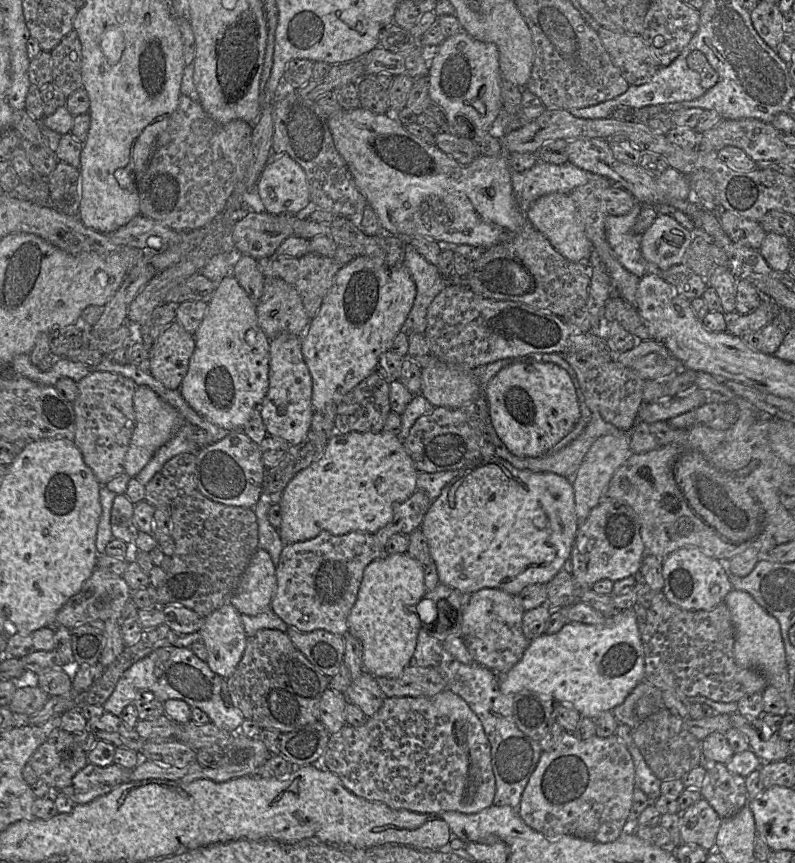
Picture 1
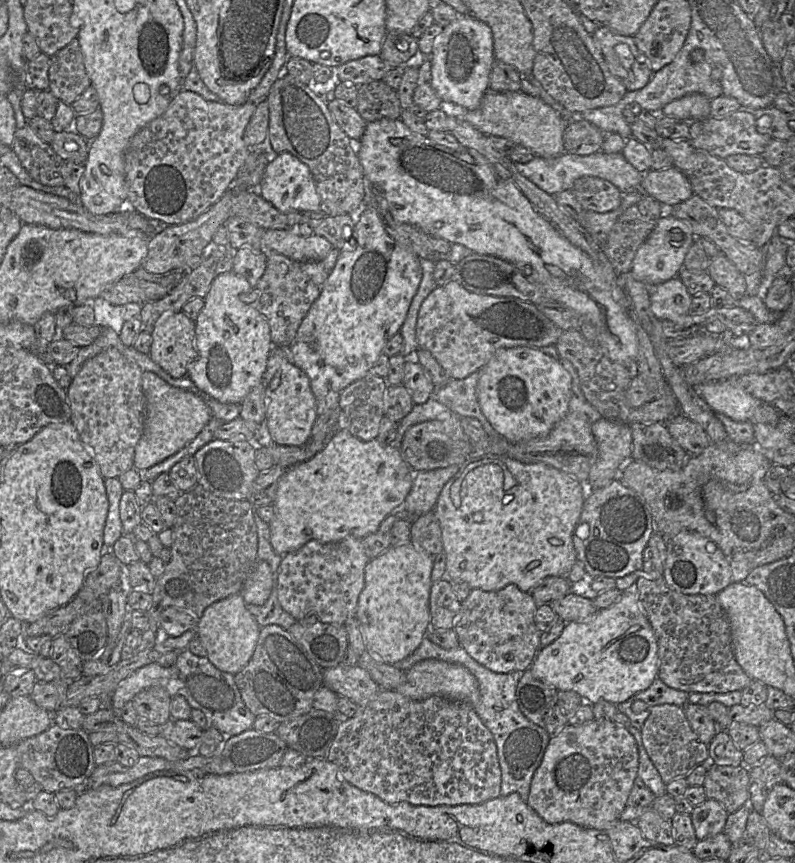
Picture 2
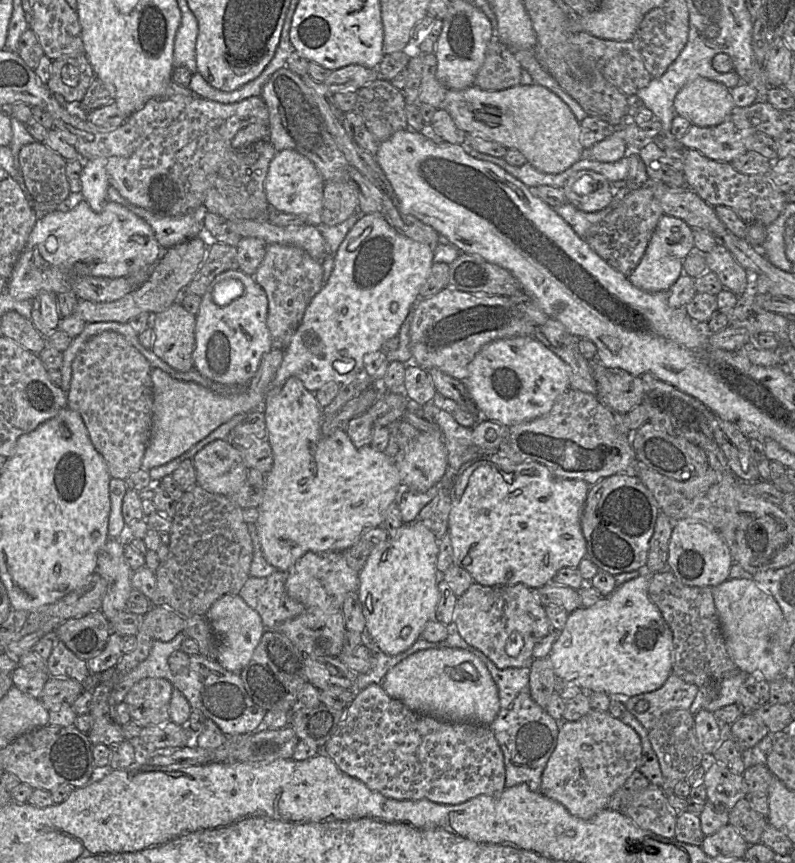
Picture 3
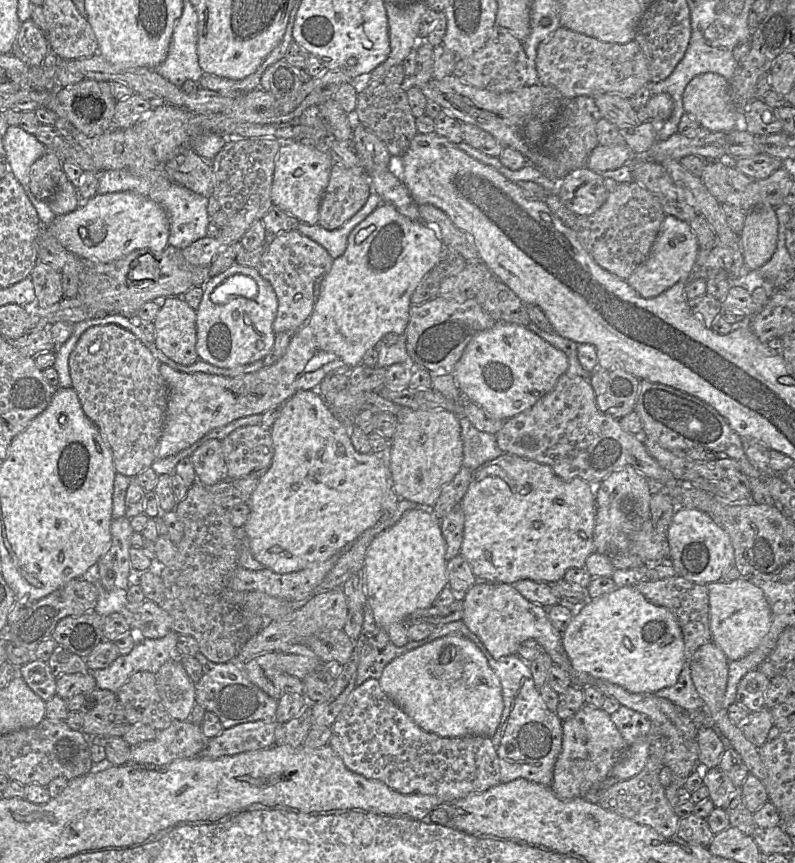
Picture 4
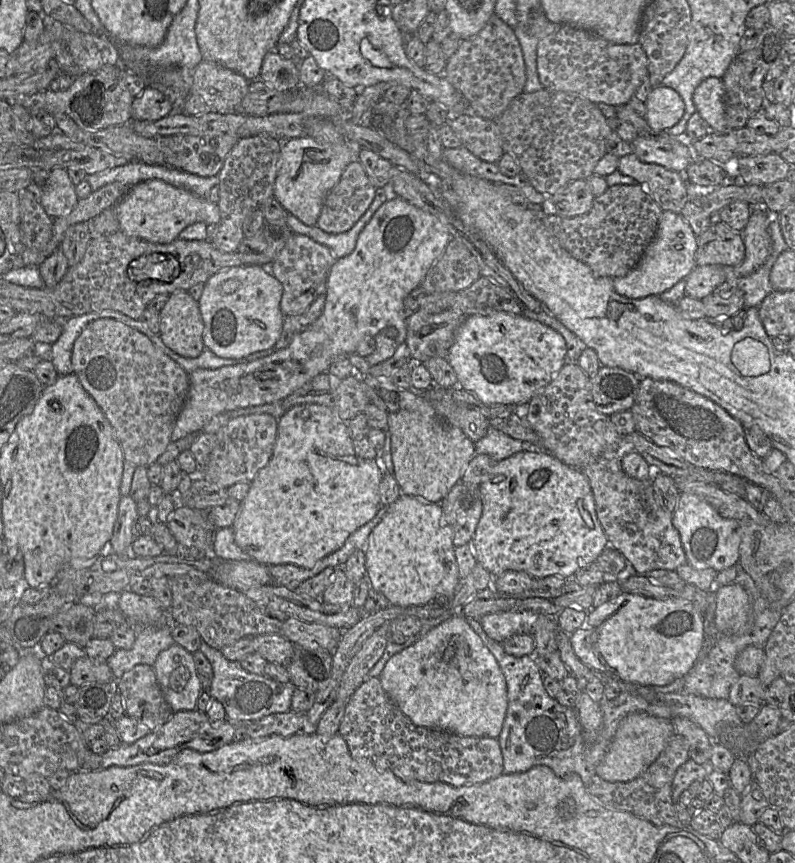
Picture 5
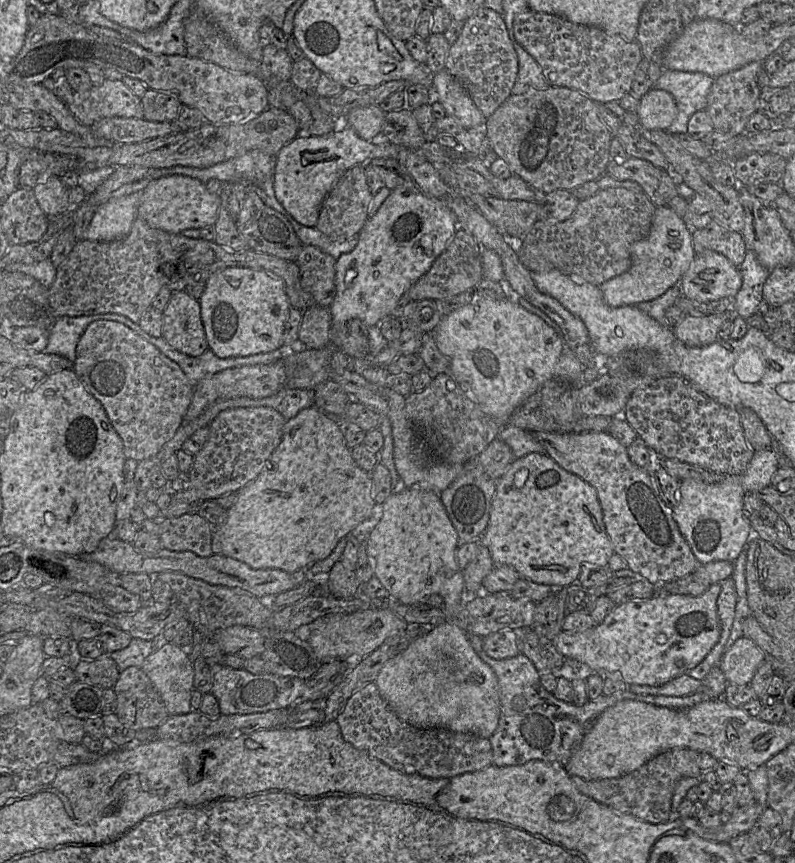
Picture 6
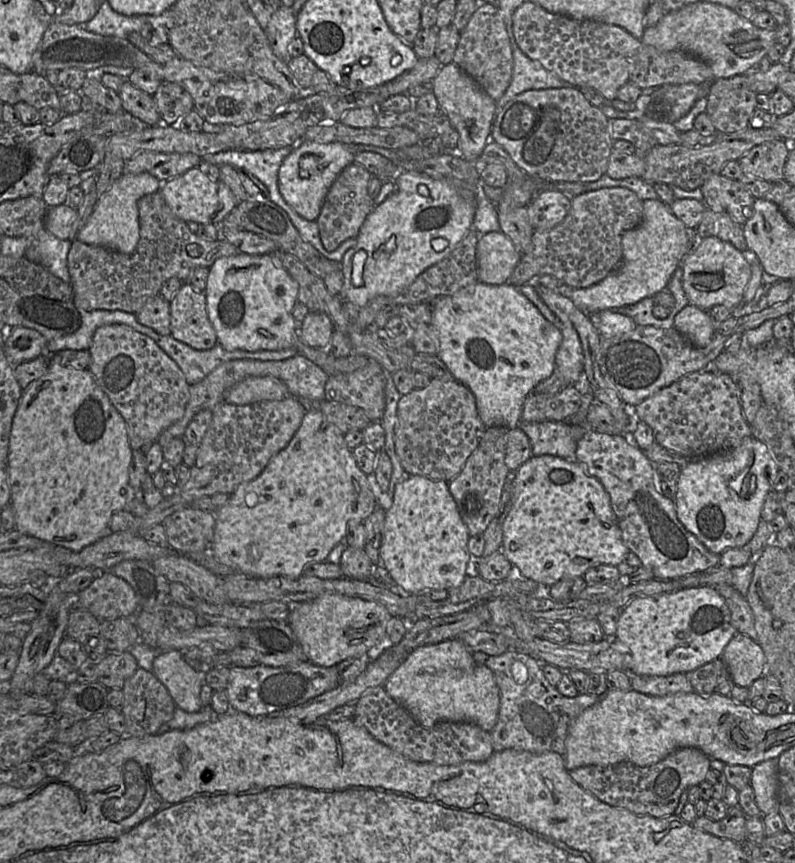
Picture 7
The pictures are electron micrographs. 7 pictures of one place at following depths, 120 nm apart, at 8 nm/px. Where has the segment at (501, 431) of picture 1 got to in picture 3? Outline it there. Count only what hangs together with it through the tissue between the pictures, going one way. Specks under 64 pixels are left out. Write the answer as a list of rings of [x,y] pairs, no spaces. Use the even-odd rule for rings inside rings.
[[[523,336],[507,339],[497,339],[485,344],[468,365],[468,374],[469,375],[464,380],[464,383],[469,391],[469,394],[473,398],[477,408],[484,416],[484,420],[499,422],[504,425],[514,425],[530,421],[532,419],[547,414],[553,407],[555,401],[570,388],[572,369],[565,361],[559,358],[556,354],[554,354],[543,343],[535,339],[533,336]]]

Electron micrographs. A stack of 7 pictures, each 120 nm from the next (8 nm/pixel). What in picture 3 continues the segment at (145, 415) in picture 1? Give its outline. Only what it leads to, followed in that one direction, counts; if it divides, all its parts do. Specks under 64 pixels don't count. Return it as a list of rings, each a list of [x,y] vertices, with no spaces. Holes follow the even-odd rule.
[[[152,368],[151,380],[152,426],[149,442],[142,460],[142,468],[148,471],[181,456],[196,443],[208,436],[213,430],[229,421],[235,415],[263,408],[265,399],[264,393],[254,392],[251,389],[248,389],[247,386],[245,390],[238,394],[221,395],[196,382],[176,379],[160,368]]]

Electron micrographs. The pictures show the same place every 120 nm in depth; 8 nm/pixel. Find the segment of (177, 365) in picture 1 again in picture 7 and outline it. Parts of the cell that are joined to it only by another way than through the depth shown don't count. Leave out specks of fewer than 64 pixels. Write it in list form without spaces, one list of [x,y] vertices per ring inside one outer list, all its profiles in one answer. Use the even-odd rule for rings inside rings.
[[[185,282],[170,301],[170,307],[171,335],[175,339],[198,350],[211,349],[217,344],[218,338],[208,316],[204,292],[196,290],[189,282]]]

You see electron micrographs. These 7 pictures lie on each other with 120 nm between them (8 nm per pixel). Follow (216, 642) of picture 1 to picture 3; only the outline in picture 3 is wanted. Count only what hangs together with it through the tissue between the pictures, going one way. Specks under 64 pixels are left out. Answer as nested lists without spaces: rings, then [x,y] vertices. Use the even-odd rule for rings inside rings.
[[[225,594],[212,604],[206,617],[218,640],[217,662],[226,670],[239,673],[251,660],[266,631],[259,613],[252,609],[239,594]]]

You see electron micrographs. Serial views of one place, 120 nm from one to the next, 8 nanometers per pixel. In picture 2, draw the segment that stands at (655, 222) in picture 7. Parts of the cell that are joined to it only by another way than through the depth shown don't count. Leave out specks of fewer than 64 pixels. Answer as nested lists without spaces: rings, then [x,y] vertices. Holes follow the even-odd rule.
[[[665,212],[647,237],[638,248],[630,273],[647,286],[655,286],[671,278],[677,277],[683,269],[683,261],[695,236],[691,227],[685,221]]]

